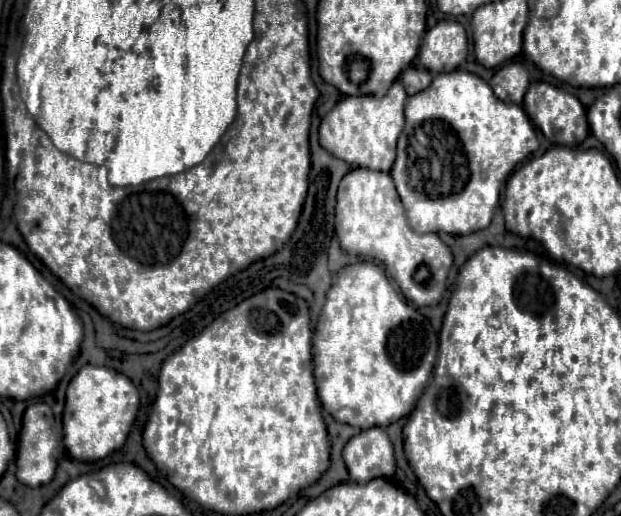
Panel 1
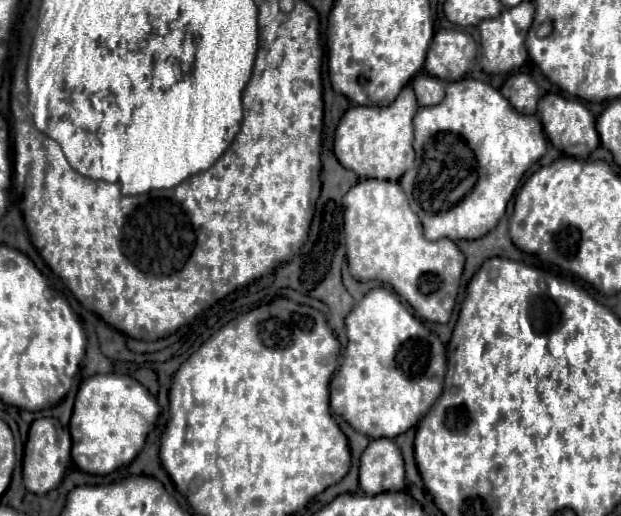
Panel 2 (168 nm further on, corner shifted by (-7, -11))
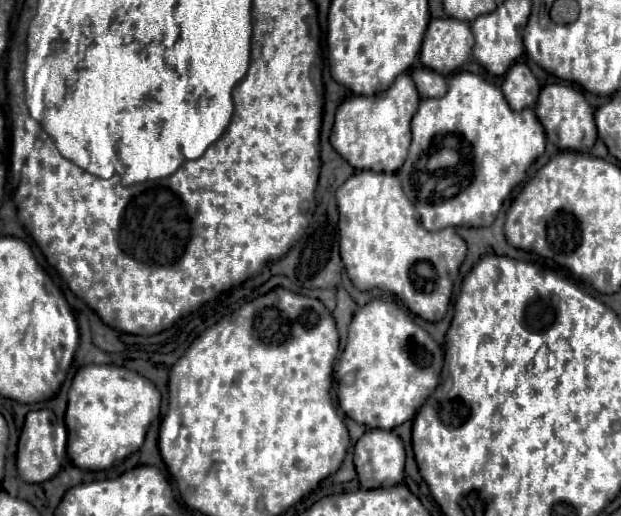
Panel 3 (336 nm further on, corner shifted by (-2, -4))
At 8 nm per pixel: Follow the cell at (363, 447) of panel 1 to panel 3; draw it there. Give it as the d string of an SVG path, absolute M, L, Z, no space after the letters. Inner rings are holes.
M371 429L355 445L355 469L363 489L389 489L405 477L403 441L393 431Z

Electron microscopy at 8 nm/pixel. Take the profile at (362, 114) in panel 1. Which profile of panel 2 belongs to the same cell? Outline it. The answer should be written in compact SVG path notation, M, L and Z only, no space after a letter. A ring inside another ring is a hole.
M410 84L402 88L398 98L390 106L352 106L342 116L336 136L334 154L344 168L354 170L360 178L378 178L398 182L400 176L414 162L414 126L412 118L418 110L418 102Z

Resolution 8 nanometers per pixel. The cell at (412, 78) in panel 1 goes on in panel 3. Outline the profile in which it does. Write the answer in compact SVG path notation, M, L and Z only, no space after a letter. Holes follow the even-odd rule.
M417 67L411 71L413 83L421 97L443 97L447 93L447 81L433 69Z

